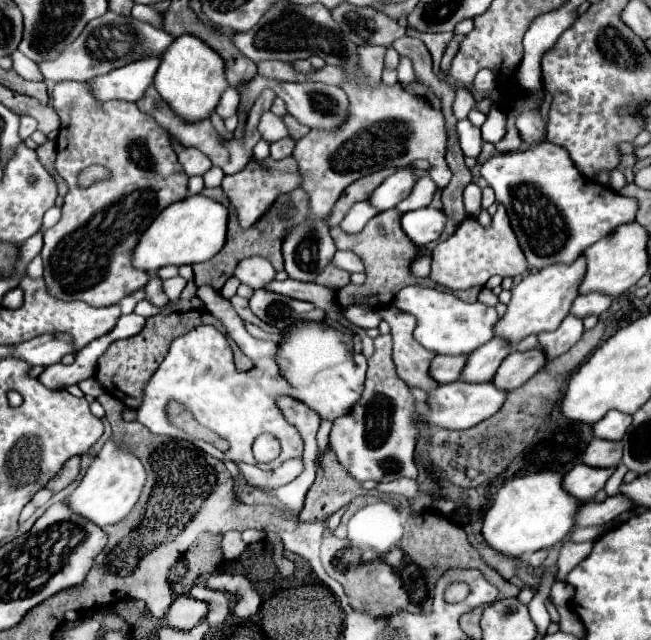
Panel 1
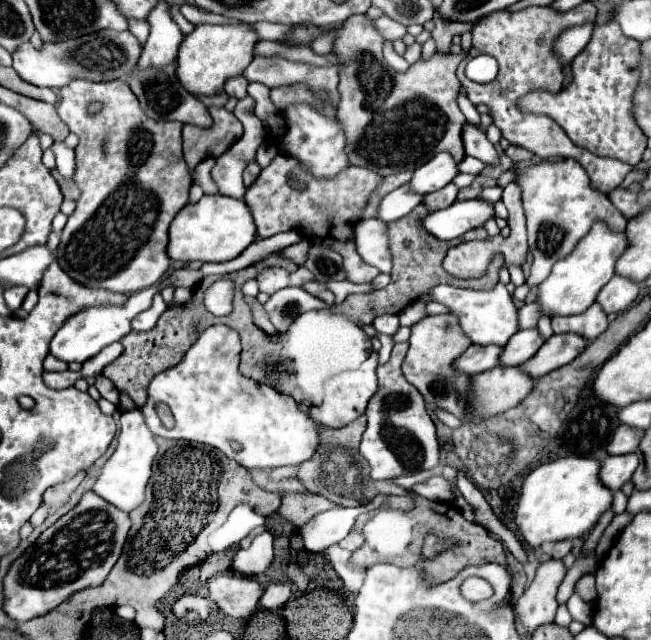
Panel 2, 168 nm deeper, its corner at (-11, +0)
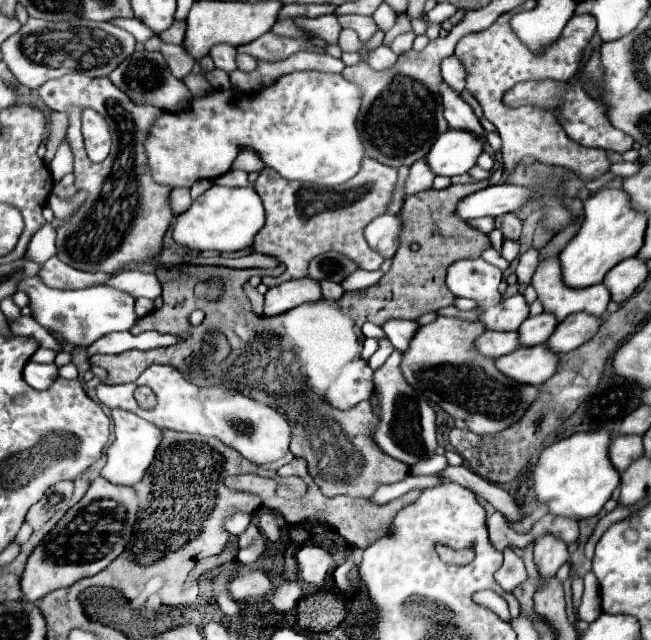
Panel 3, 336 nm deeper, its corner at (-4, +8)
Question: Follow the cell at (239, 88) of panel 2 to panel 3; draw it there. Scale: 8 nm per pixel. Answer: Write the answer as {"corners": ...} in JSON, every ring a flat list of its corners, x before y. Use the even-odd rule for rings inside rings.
{"corners":[[224,44,214,46,210,56,212,56,216,68,224,70,226,74,232,74,238,68,236,66,236,48,232,48,232,46,224,46]]}

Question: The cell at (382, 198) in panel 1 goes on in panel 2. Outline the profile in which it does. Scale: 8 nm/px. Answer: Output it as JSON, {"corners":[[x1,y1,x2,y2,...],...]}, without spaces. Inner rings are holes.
{"corners":[[439,152,435,158,431,158,427,164,415,170,409,186,417,194,429,194,433,190,439,190,453,182,453,178,459,174,457,162,451,154]]}

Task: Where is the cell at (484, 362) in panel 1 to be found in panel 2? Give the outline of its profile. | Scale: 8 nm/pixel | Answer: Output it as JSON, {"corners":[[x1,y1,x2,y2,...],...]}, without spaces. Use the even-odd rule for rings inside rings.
{"corners":[[537,328,531,330,519,330,515,336,509,338,503,354,501,364,503,366,519,366,521,362,527,362,537,354,537,350,543,346,543,336]]}

